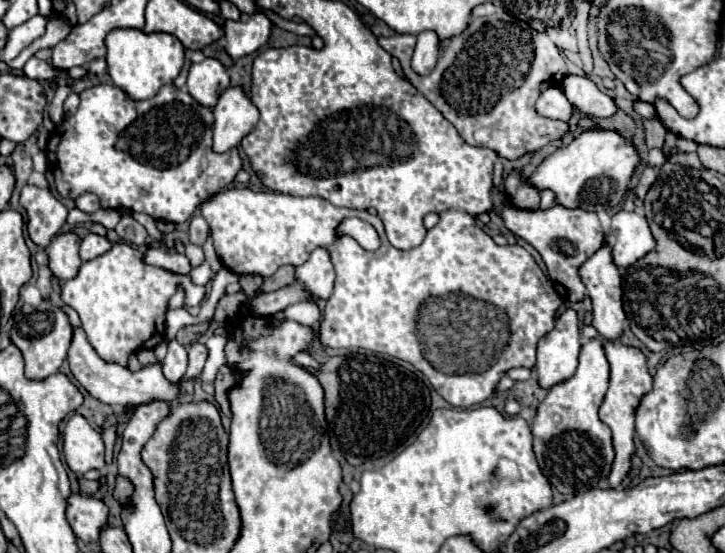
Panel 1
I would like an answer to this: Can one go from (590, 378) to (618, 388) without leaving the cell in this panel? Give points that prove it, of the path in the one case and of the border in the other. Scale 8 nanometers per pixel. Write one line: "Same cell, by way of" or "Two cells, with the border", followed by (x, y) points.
Two cells, with the border (604, 340), (602, 349), (605, 351), (607, 362), (609, 362), (610, 378), (605, 399), (599, 408), (599, 418), (611, 429), (613, 443)

